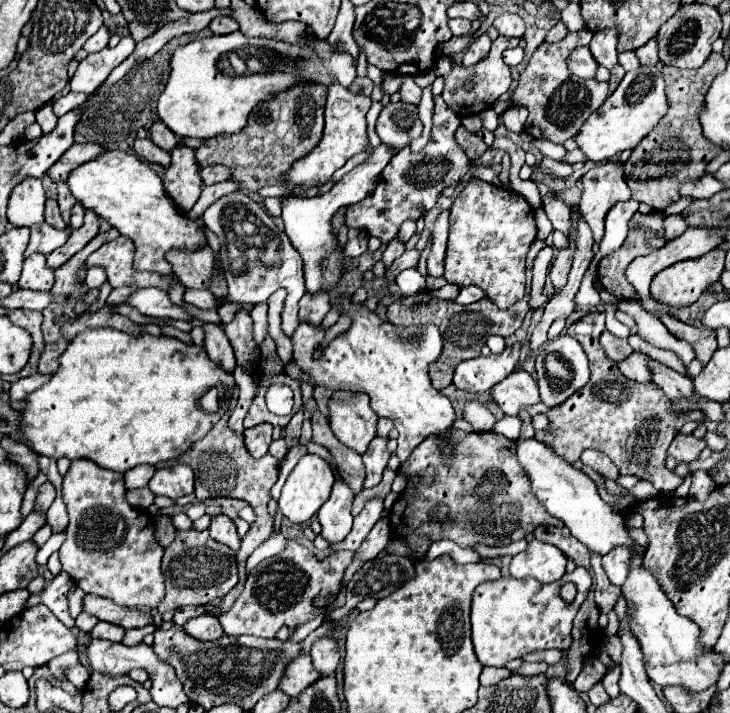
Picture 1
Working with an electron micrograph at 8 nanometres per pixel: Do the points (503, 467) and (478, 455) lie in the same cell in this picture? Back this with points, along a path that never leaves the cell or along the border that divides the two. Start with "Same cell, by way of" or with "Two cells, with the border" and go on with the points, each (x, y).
Same cell, by way of (488, 464)

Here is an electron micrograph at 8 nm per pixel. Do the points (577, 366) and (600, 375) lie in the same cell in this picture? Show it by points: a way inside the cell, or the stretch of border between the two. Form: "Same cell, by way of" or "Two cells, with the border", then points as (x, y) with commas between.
Two cells, with the border (546, 410), (565, 402), (567, 398), (578, 392), (579, 388), (585, 386), (590, 378), (589, 361), (581, 343), (567, 334)

